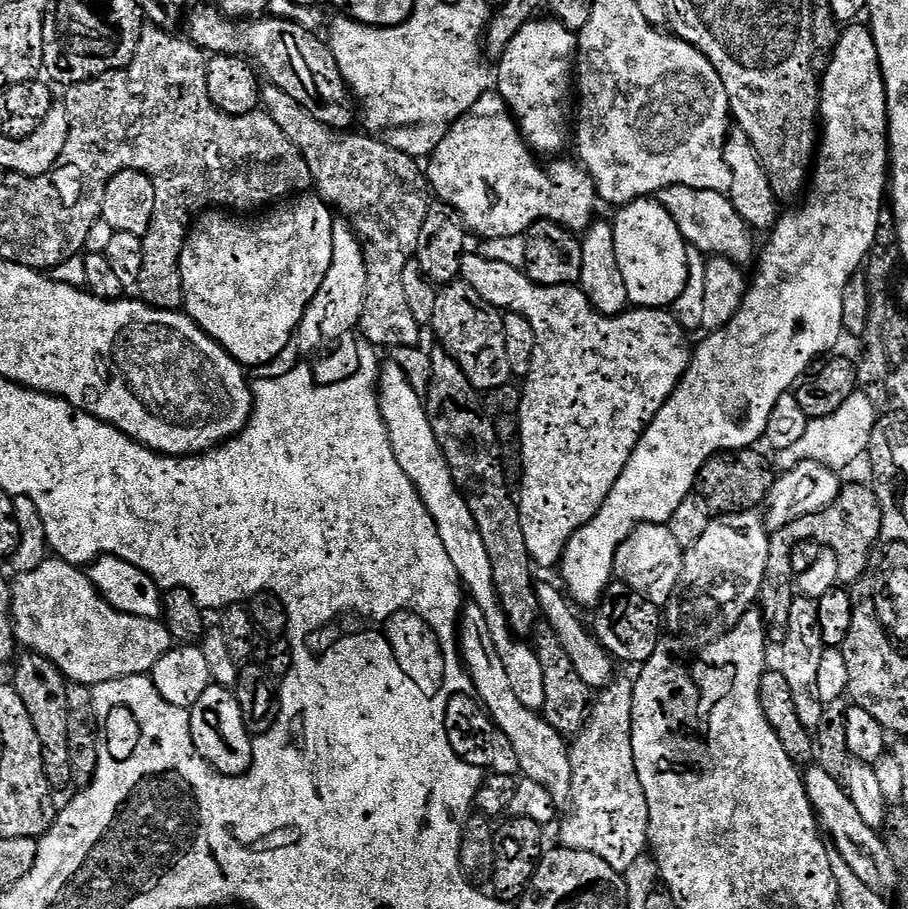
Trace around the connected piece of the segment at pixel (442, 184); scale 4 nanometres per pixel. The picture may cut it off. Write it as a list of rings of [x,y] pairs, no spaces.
[[[489,90],[482,98],[478,98],[478,102],[470,106],[468,113],[461,116],[440,139],[436,151],[431,153],[427,161],[429,164],[428,168],[426,164],[426,180],[431,191],[435,195],[437,192],[439,199],[460,215],[467,231],[472,234],[477,232],[484,236],[480,238],[485,241],[523,236],[528,227],[537,220],[549,220],[569,230],[587,229],[597,215],[595,212],[596,204],[598,205],[596,183],[592,181],[592,177],[579,163],[571,164],[568,160],[560,160],[564,158],[553,159],[556,161],[545,168],[535,159],[539,160],[524,143],[524,137],[520,135],[520,129],[503,98]]]

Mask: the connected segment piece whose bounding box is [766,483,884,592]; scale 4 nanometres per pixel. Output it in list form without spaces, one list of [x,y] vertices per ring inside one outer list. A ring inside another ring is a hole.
[[[845,483],[832,504],[820,512],[799,517],[785,528],[771,533],[767,586],[769,585],[776,592],[783,590],[784,583],[787,582],[788,576],[790,577],[792,545],[800,544],[803,540],[815,540],[817,544],[825,548],[832,548],[840,567],[839,583],[844,586],[852,586],[852,583],[863,572],[865,575],[869,571],[872,553],[882,536],[883,522],[883,511],[873,489],[868,484],[866,486],[864,484]]]

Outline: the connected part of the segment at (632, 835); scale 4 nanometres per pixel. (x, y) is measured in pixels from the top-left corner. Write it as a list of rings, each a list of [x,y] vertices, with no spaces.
[[[619,678],[597,695],[584,727],[571,743],[568,815],[560,824],[559,843],[598,854],[622,874],[649,847],[649,807],[634,766],[631,744],[634,683],[630,678]]]

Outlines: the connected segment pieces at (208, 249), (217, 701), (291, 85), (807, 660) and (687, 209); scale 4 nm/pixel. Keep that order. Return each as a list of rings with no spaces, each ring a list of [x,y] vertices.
[[[296,194],[263,214],[253,215],[256,216],[253,220],[243,220],[240,216],[243,215],[208,210],[196,217],[180,255],[180,277],[184,287],[182,308],[239,364],[255,366],[270,362],[293,343],[300,319],[322,286],[332,261],[334,212],[319,195]]]
[[[219,682],[209,684],[202,698],[192,704],[188,724],[192,727],[192,741],[198,754],[202,754],[202,758],[216,771],[224,776],[242,776],[248,771],[254,736],[231,687],[223,688]]]
[[[215,7],[194,8],[186,20],[186,36],[197,48],[208,54],[233,52],[251,58],[258,65],[259,71],[272,79],[269,80],[271,87],[280,88],[290,98],[294,98],[294,102],[314,114],[318,122],[330,124],[337,130],[347,129],[351,125],[348,123],[352,120],[352,108],[354,112],[353,97],[336,68],[327,43],[316,32],[308,32],[294,21],[279,18],[252,18],[237,23],[240,25],[235,28],[232,25],[235,23]]]
[[[797,595],[794,598],[789,610],[788,607],[786,610],[788,632],[780,650],[782,651],[782,660],[778,664],[778,670],[790,685],[791,697],[794,699],[794,708],[798,713],[798,718],[809,731],[814,732],[821,724],[821,718],[826,715],[823,700],[817,694],[818,666],[821,664],[825,645],[821,638],[817,603],[802,595]]]
[[[674,185],[664,188],[658,193],[660,205],[670,214],[670,218],[674,218],[674,222],[678,226],[678,230],[684,235],[685,241],[693,249],[696,248],[700,252],[706,252],[709,257],[724,256],[739,266],[747,266],[746,264],[754,260],[754,252],[752,256],[752,236],[753,233],[747,224],[744,223],[742,217],[732,205],[729,197],[723,192],[715,192],[714,190],[694,189],[690,186]]]

